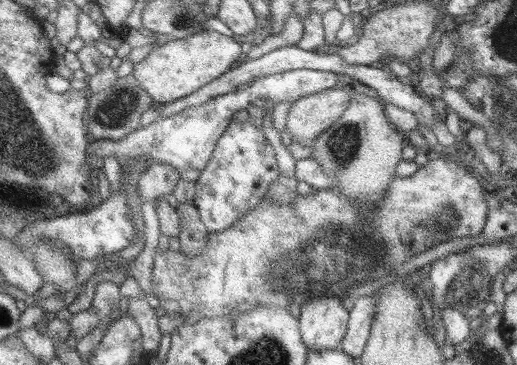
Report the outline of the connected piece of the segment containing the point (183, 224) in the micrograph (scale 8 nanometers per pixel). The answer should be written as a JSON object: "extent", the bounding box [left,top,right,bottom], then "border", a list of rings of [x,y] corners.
{"extent":[175,204,208,256],"border":[[[179,204],[175,208],[180,221],[178,232],[179,250],[186,256],[196,256],[208,240],[208,231],[199,219],[199,213],[192,204]]]}

